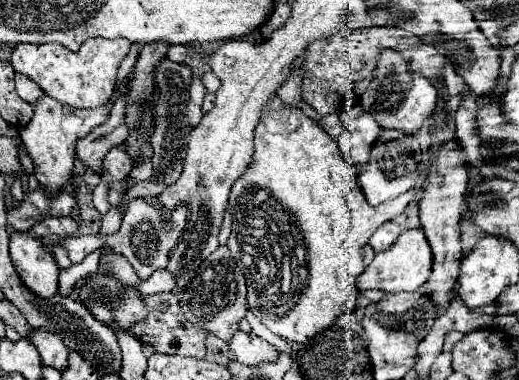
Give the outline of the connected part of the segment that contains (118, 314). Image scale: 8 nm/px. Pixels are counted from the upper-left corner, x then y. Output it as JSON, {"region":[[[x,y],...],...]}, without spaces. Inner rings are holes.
{"region":[[[100,270],[96,274],[90,274],[88,278],[84,278],[74,288],[74,298],[78,302],[82,302],[96,320],[104,322],[110,328],[120,328],[126,332],[132,332],[132,328],[138,322],[144,322],[144,318],[148,316],[144,296],[136,290],[136,286],[124,286],[118,278],[114,278],[112,274],[104,274]]]}

